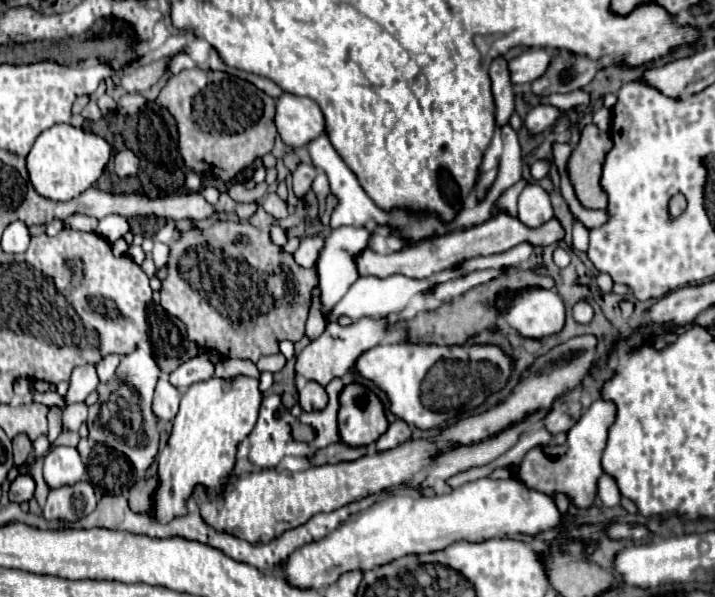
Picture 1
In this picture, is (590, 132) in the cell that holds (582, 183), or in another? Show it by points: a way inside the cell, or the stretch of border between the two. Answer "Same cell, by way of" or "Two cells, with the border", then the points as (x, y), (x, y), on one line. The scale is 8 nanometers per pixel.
Same cell, by way of (592, 158)

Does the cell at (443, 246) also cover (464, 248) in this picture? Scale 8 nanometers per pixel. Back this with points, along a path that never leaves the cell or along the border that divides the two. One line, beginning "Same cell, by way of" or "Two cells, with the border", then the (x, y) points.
Same cell, by way of (454, 245)

